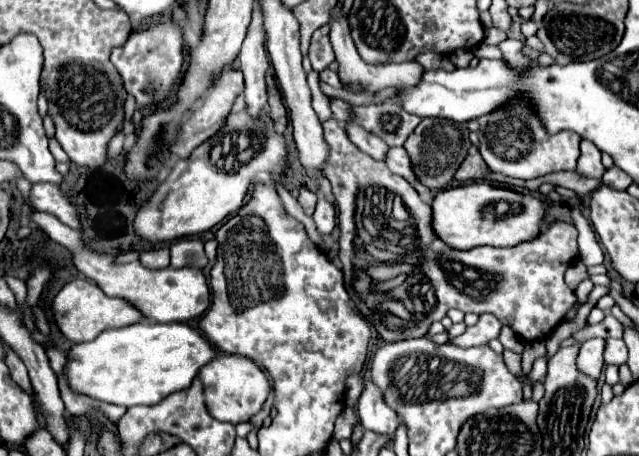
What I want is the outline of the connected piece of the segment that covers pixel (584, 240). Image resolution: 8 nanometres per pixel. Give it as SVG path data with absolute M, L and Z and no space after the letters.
M573 208L571 218L579 230L579 258L581 258L581 262L595 262L595 264L603 262L603 250L595 238L591 224L583 216L583 212L577 212L577 208Z

